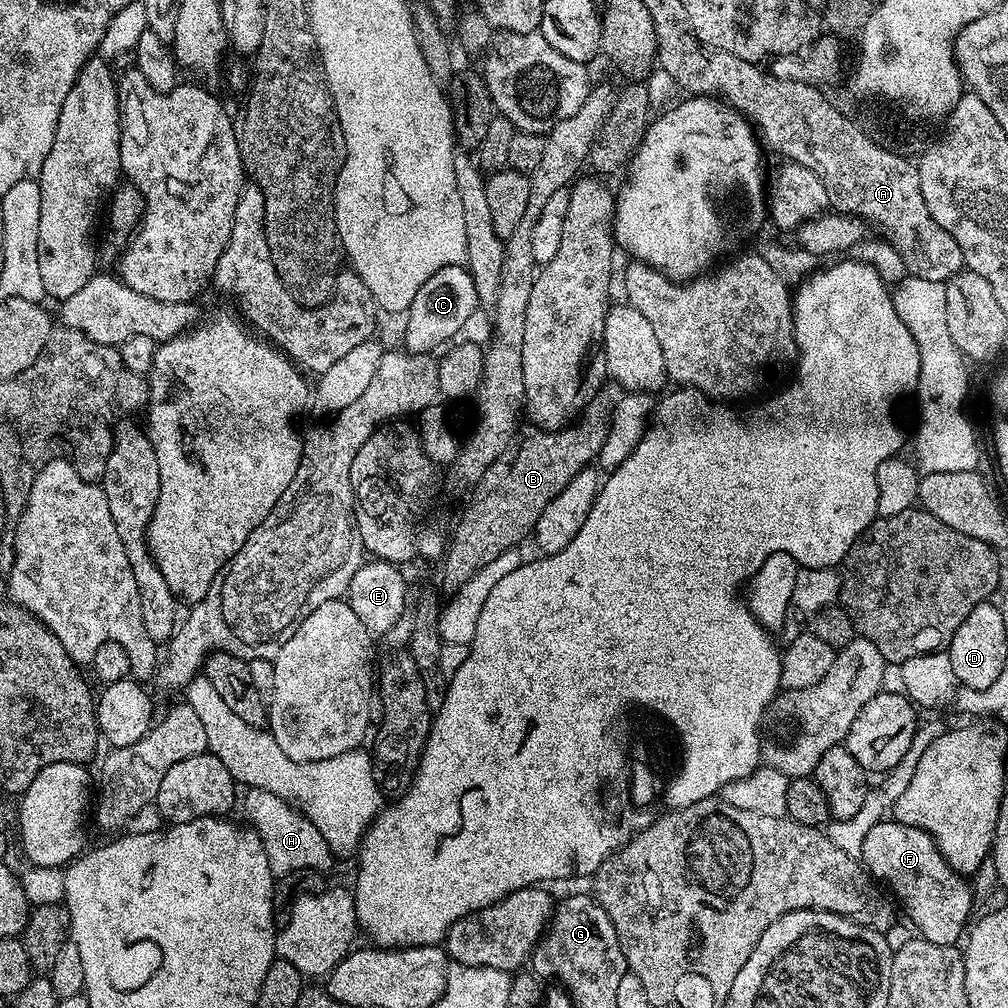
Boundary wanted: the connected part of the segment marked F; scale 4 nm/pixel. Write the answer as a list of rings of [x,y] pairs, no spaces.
[[[896,818],[882,819],[866,834],[859,859],[877,881],[885,880],[892,887],[891,895],[898,904],[900,899],[923,939],[955,945],[956,939],[965,935],[968,915],[974,908],[973,889],[965,877],[949,866],[929,832],[902,825]]]

